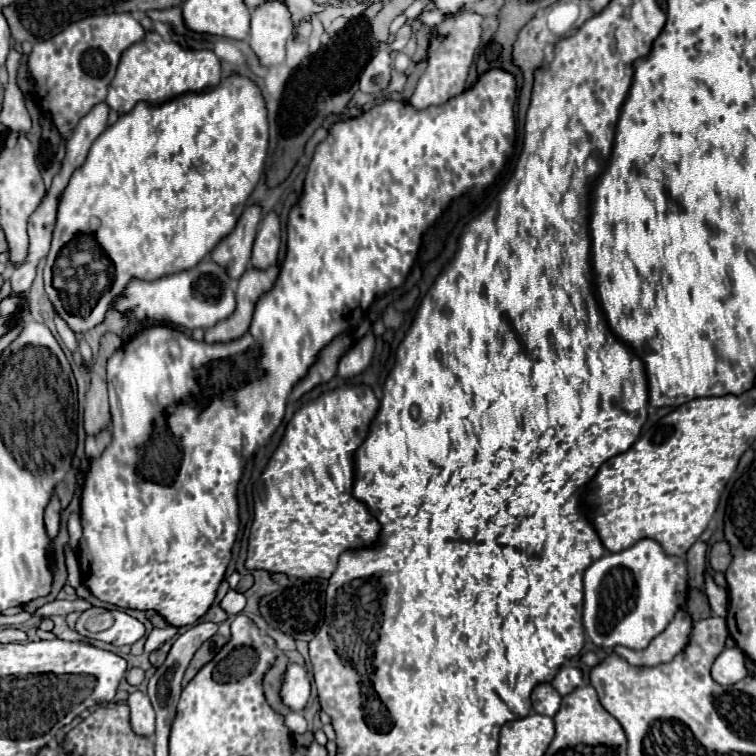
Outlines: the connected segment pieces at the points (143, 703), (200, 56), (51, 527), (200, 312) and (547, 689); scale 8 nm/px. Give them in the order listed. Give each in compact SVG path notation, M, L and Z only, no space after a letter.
M133 691L127 699L127 705L131 707L131 727L137 735L153 737L155 735L155 711L151 707L151 701L145 693Z
M149 31L143 41L123 51L117 73L109 85L107 105L119 115L129 113L139 101L163 103L187 91L203 91L221 81L221 63L209 49L183 49L179 43L163 41L157 31Z
M53 495L47 509L45 509L45 529L47 529L47 535L49 539L55 539L57 537L57 529L59 529L59 513L61 513L61 505L59 505L59 499Z
M205 257L201 263L197 263L197 267L157 281L131 279L125 291L113 301L113 309L123 315L129 313L135 321L159 321L187 329L209 329L235 311L235 291L227 271Z
M539 683L531 691L531 701L533 701L533 711L535 713L553 717L559 711L561 695L557 695L557 691L551 687L551 683Z

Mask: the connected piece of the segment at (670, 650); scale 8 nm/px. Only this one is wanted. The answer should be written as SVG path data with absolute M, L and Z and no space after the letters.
M679 609L675 613L675 619L667 625L667 629L661 635L657 635L649 643L647 649L635 651L629 647L615 647L613 651L633 667L655 667L679 655L689 645L691 635L693 635L693 619L687 613L687 609Z

